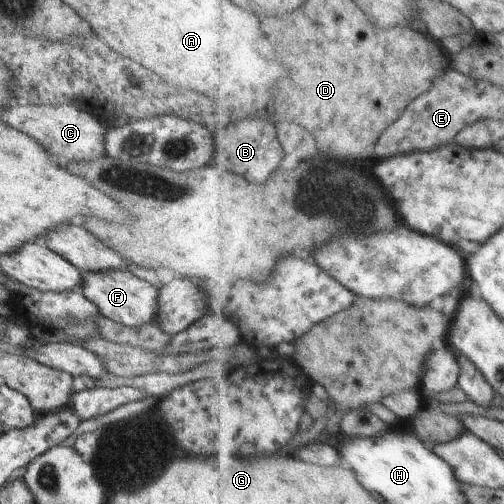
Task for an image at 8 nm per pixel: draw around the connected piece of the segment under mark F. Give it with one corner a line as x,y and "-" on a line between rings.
125,269
81,276
83,283
82,288
79,286
79,292
86,300
95,304
104,318
133,329
154,324
158,312
158,286
139,280

